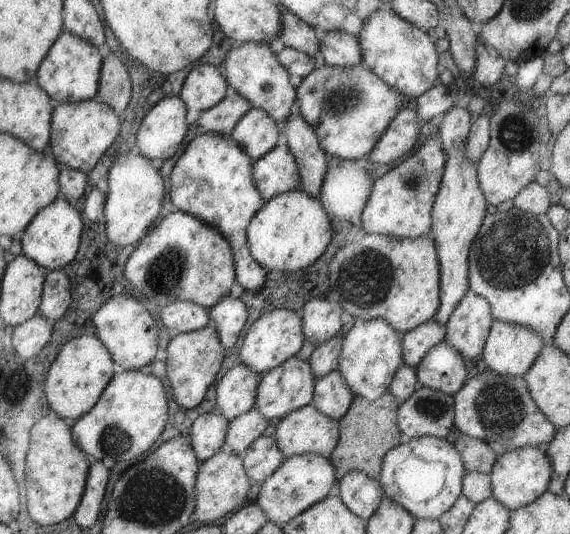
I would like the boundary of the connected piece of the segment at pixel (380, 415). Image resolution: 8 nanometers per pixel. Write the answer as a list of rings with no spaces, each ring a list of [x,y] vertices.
[[[389,391],[384,392],[374,401],[368,401],[362,396],[353,397],[348,411],[337,421],[340,439],[328,457],[335,467],[336,481],[352,470],[361,471],[370,479],[379,481],[382,456],[390,448],[408,441],[408,438],[397,428],[397,409],[397,399]]]

